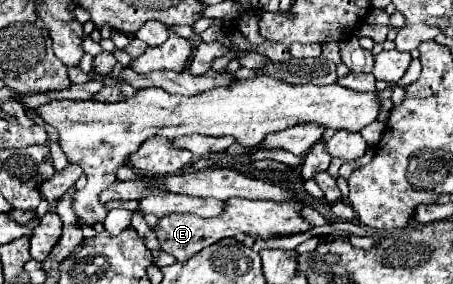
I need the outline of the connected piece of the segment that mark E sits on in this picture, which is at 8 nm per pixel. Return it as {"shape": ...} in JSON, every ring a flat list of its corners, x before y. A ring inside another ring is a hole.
{"shape":[[229,198,225,200,225,208,219,216,213,218,199,218,195,214,167,214,159,218,157,228,153,230,163,252,175,256,179,262,187,260,195,252,211,246,213,242,237,234,249,234,253,238,271,238,283,234,297,234,307,232,311,224,301,218,299,204,271,204,267,200,245,200,245,198]]}

